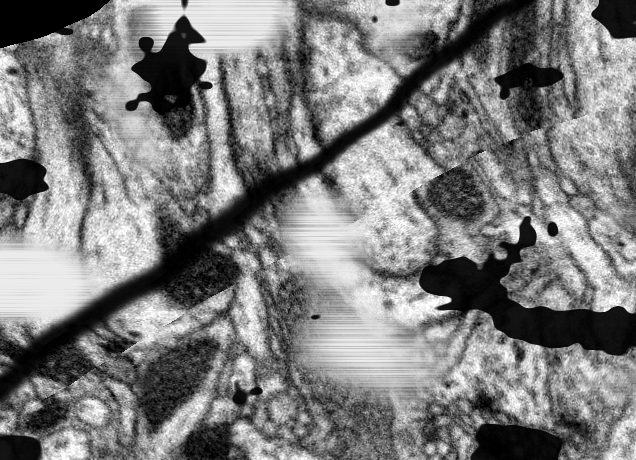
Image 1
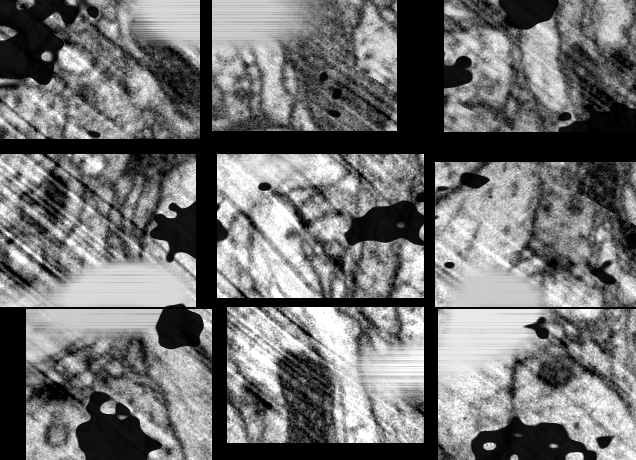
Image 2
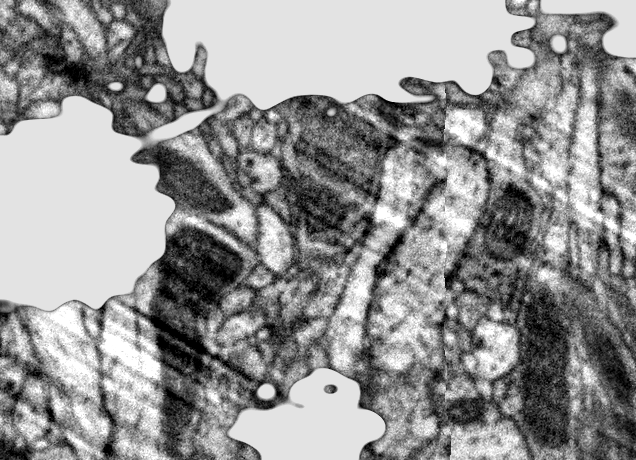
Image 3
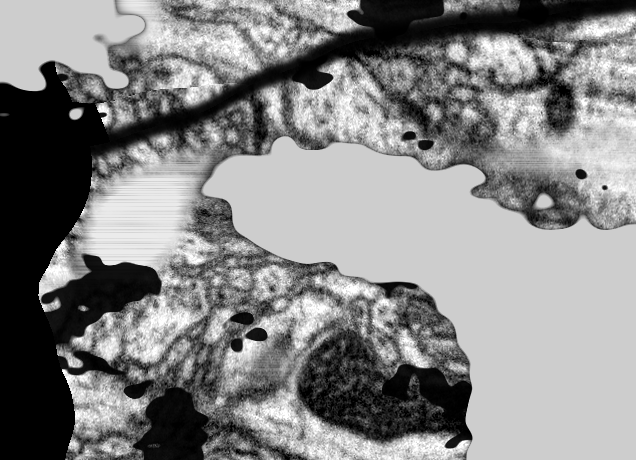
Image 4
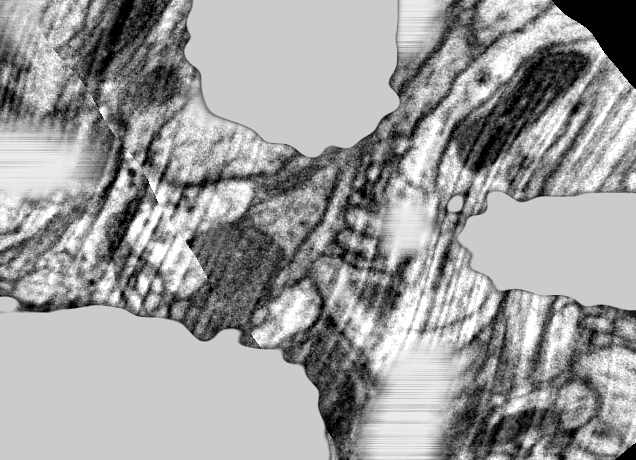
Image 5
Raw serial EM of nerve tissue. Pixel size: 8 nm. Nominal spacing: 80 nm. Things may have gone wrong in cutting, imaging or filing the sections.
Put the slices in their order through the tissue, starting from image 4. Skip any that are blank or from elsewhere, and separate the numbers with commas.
4, 3, 1, 5, 2

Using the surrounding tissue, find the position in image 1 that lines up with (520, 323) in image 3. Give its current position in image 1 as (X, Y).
(462, 73)

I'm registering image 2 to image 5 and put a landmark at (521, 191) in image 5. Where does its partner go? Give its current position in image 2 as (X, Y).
(242, 388)

